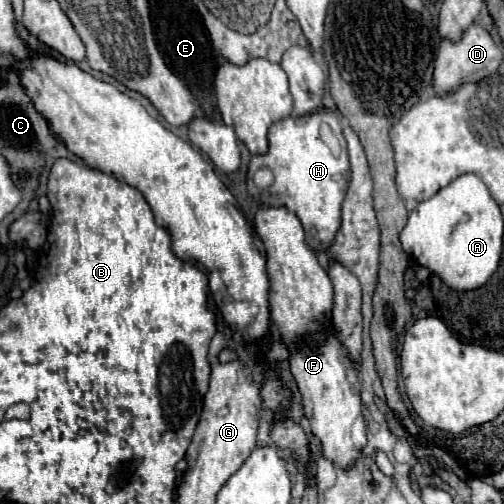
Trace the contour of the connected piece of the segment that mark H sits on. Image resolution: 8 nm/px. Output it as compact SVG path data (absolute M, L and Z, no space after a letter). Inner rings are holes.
M321 106L319 110L303 116L291 116L291 118L281 118L269 128L269 150L267 154L257 154L249 162L249 172L247 172L247 188L249 194L259 200L263 206L285 206L291 212L295 212L305 228L307 234L307 244L313 250L325 250L333 242L333 234L337 232L337 226L341 224L341 202L345 198L347 182L349 182L349 160L347 160L347 144L341 132L339 116ZM259 168L273 168L273 184L265 190L257 188L253 182L253 174Z

